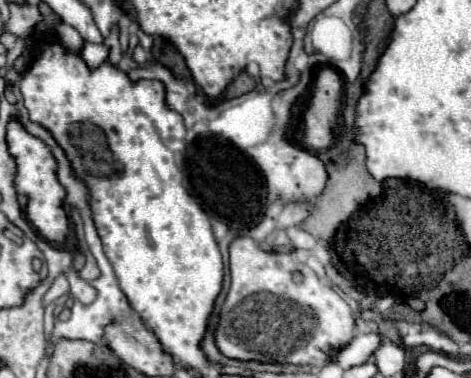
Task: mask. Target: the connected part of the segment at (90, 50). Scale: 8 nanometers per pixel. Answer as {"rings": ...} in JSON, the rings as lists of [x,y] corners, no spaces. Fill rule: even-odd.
{"rings":[[[85,44],[81,50],[81,56],[87,60],[91,68],[97,68],[101,62],[107,60],[109,56],[109,46],[105,44]]]}

